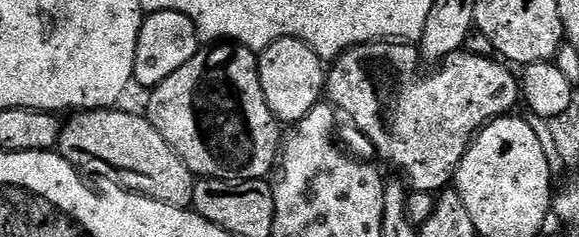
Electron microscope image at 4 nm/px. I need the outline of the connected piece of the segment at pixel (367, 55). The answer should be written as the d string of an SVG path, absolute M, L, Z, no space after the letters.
M379 40L353 46L329 67L325 95L331 105L341 113L346 112L351 123L368 137L380 160L406 173L405 181L411 191L434 194L451 185L456 168L470 147L470 139L492 119L509 115L513 111L510 109L519 105L520 82L505 61L469 52L449 54L435 69L439 70L427 78L420 78L422 69L421 54L411 43Z

